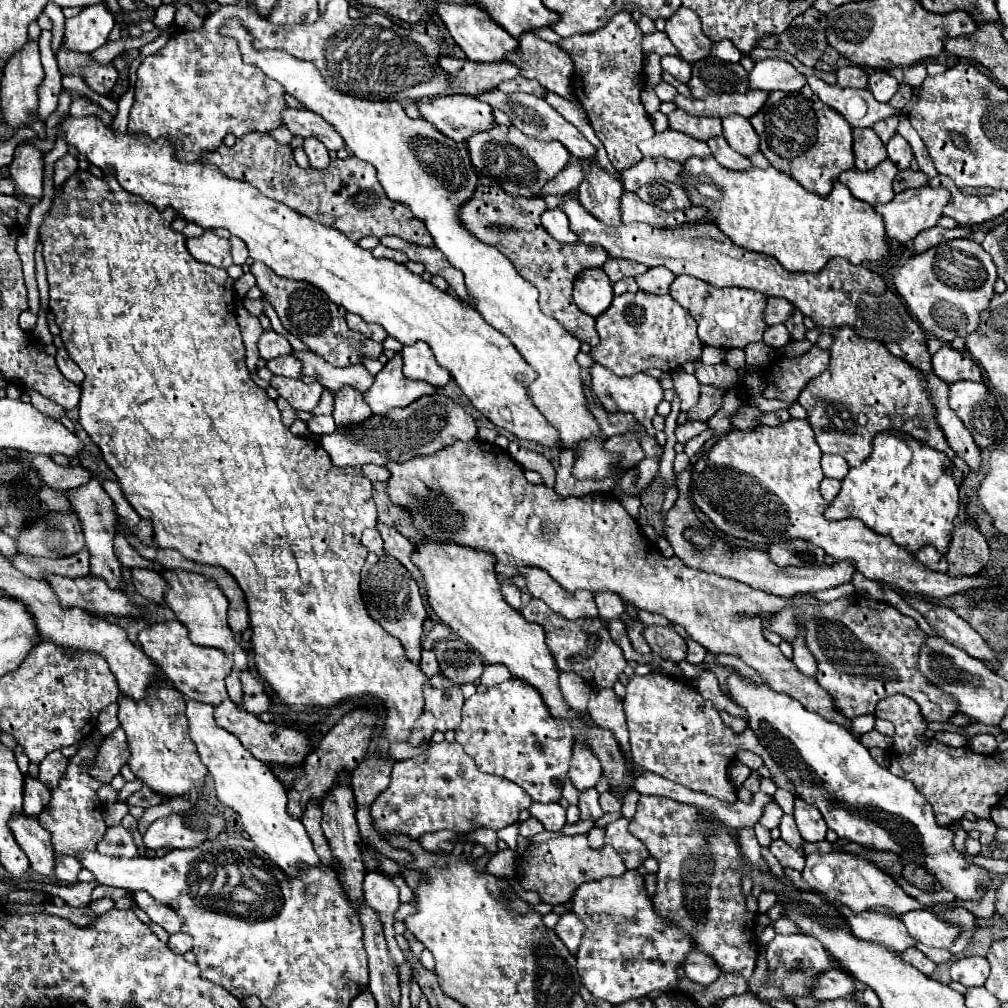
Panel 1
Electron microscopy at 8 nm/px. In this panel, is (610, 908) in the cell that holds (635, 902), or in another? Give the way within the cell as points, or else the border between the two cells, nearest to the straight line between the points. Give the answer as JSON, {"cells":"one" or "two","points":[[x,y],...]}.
{"cells":"one","points":[[623,906]]}

